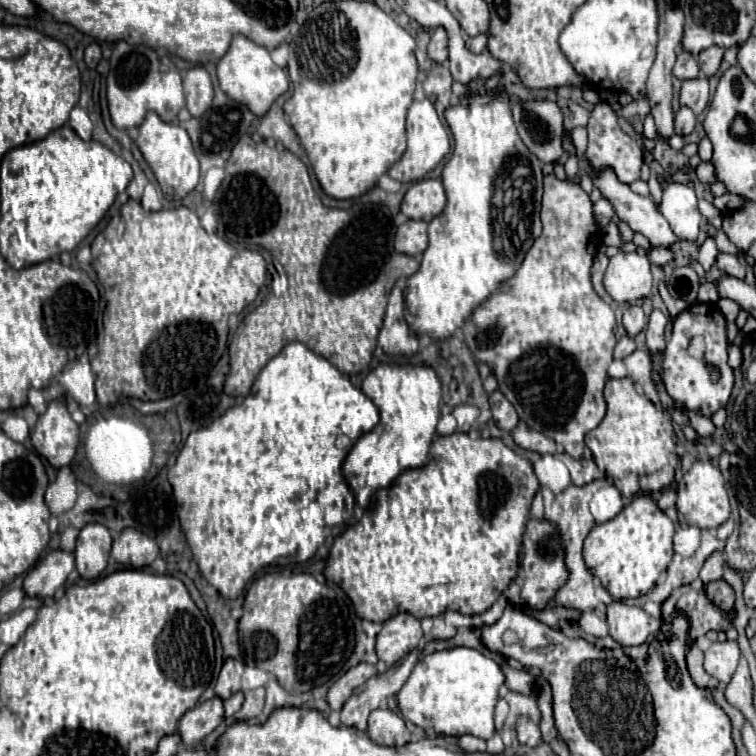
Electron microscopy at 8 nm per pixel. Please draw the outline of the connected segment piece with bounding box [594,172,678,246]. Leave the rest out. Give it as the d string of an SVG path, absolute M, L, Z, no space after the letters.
M614 172L594 178L594 184L600 188L602 196L612 202L620 220L624 220L634 232L644 234L652 246L672 246L678 242L678 236L656 210L652 198L634 194L626 184L614 180Z

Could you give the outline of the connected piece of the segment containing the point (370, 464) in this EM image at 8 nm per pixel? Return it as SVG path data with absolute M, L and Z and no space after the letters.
M382 362L364 378L362 390L378 406L380 424L378 424L378 428L374 428L374 432L368 432L366 436L358 438L358 444L354 444L354 448L350 450L350 456L344 462L344 476L356 496L356 502L360 506L366 506L370 502L370 496L378 488L390 486L400 472L404 472L408 468L420 468L428 462L428 448L432 444L432 438L436 434L436 424L440 420L442 384L440 384L440 378L432 366Z

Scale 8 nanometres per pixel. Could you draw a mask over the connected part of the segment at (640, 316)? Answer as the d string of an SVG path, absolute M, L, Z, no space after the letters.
M632 304L628 310L624 310L623 312L622 326L624 330L628 332L628 336L634 338L638 332L644 330L646 320L648 320L648 318L646 318L644 310L642 310L638 304Z

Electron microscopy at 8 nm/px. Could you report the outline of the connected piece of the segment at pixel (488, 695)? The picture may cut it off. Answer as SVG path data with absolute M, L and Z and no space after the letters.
M456 646L424 656L396 694L396 700L402 716L424 730L434 728L444 736L472 734L488 740L496 732L494 706L502 684L504 674L494 660L478 650Z

